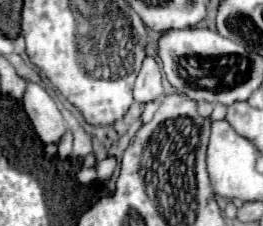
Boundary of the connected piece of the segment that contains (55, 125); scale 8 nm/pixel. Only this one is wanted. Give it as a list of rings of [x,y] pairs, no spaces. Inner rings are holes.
[[[27,82],[23,94],[23,110],[27,112],[37,136],[43,144],[59,142],[65,132],[63,116],[55,104],[55,100],[45,92],[41,84]]]

